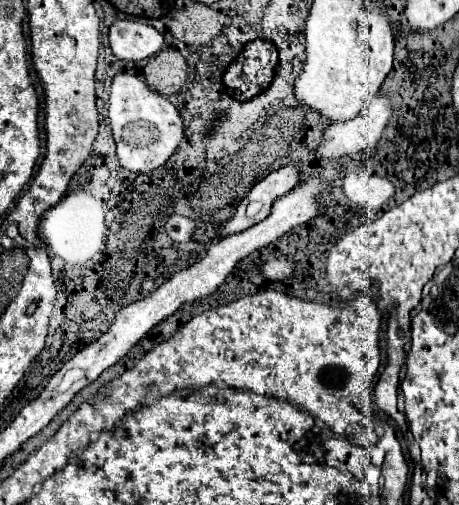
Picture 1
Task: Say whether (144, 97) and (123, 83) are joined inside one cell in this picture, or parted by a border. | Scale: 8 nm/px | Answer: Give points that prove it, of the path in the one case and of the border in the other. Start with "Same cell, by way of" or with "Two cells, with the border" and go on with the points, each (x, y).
Same cell, by way of (134, 90)

